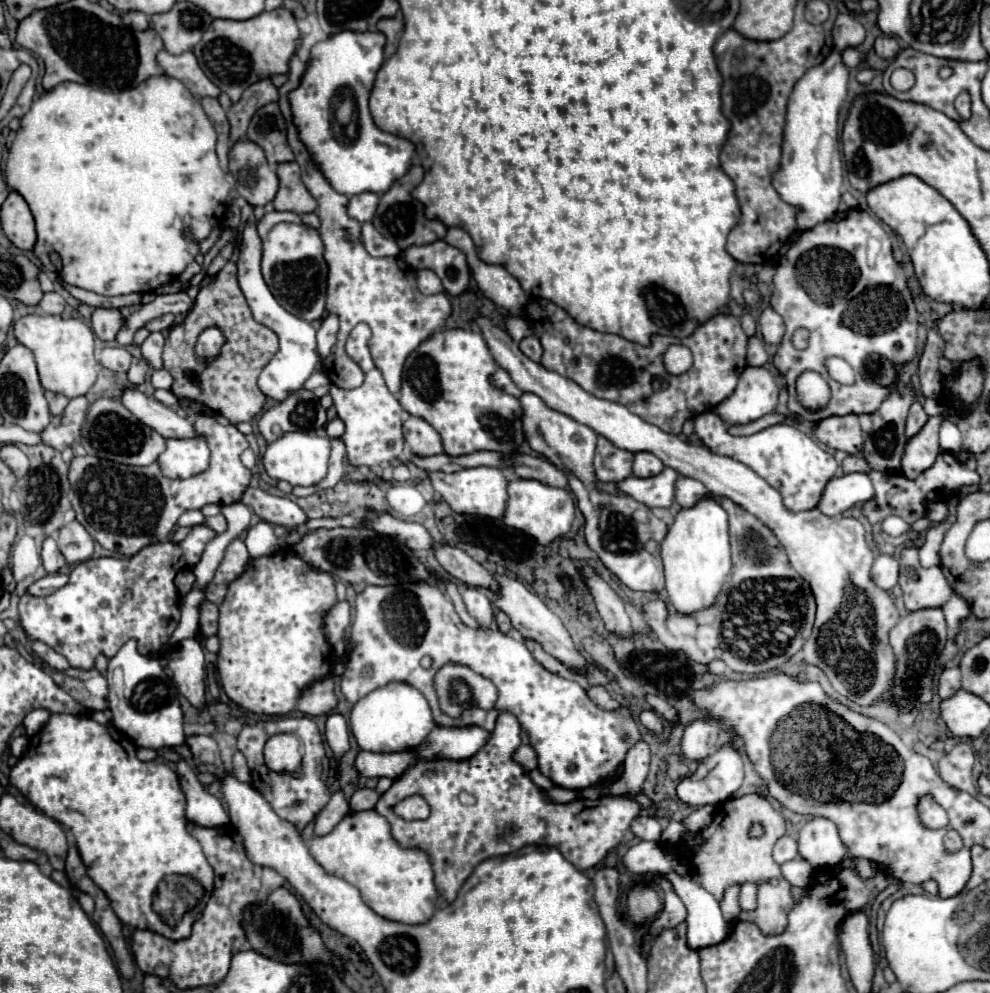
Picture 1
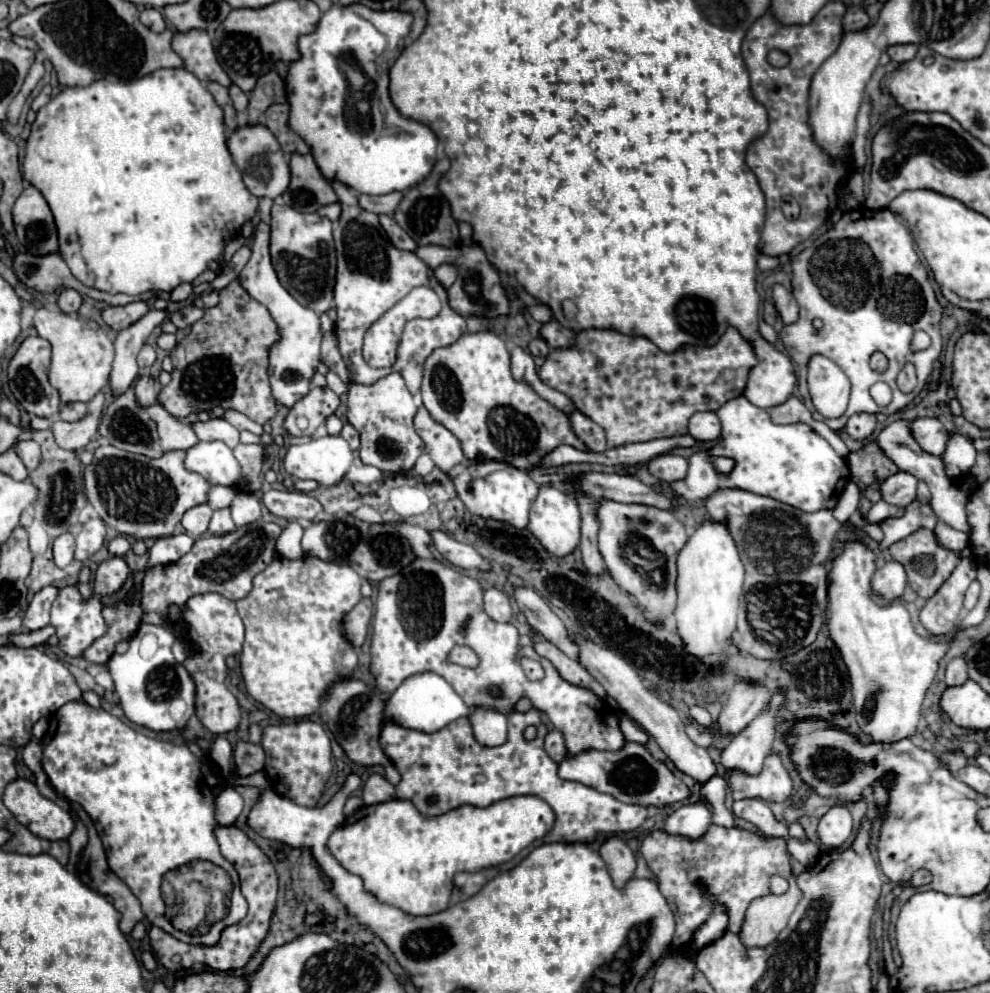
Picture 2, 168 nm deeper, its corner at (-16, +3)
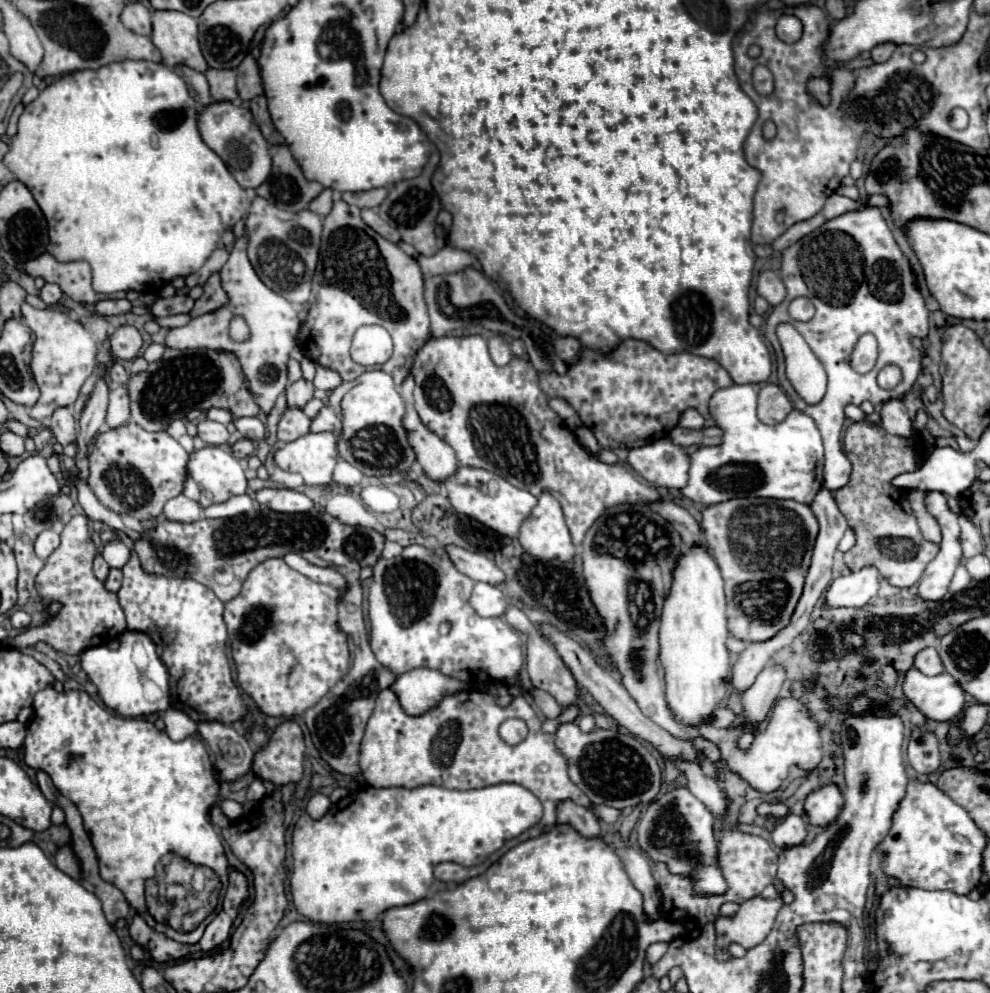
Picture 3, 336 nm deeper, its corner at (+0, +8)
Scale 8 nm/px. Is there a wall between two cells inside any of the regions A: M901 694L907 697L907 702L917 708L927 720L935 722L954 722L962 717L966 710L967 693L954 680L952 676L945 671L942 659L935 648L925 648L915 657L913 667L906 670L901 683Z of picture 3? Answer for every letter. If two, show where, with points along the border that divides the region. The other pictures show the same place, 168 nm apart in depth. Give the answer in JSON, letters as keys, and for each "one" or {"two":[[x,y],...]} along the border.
{"A":{"two":[[913,667],[928,675],[935,675],[945,671]]}}

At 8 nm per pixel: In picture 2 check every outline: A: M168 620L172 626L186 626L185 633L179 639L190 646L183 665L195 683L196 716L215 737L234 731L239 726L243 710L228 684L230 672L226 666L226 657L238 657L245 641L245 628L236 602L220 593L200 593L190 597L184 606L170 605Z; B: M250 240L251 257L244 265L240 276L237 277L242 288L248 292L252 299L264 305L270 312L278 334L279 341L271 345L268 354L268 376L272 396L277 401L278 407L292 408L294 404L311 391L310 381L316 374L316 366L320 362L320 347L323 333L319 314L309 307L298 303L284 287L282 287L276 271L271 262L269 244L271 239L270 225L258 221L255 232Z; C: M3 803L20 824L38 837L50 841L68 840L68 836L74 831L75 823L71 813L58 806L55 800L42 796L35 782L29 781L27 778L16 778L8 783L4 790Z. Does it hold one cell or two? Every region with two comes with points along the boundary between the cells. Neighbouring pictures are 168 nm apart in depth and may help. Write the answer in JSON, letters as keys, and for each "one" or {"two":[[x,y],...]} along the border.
{"A":"one","B":"one","C":"one"}

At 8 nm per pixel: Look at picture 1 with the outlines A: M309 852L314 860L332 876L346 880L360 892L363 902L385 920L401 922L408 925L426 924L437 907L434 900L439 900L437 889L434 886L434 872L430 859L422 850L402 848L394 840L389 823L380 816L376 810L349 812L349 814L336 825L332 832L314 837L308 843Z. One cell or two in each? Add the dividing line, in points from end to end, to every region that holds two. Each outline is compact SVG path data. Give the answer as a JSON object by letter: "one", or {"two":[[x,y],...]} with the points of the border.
{"A":"one"}

